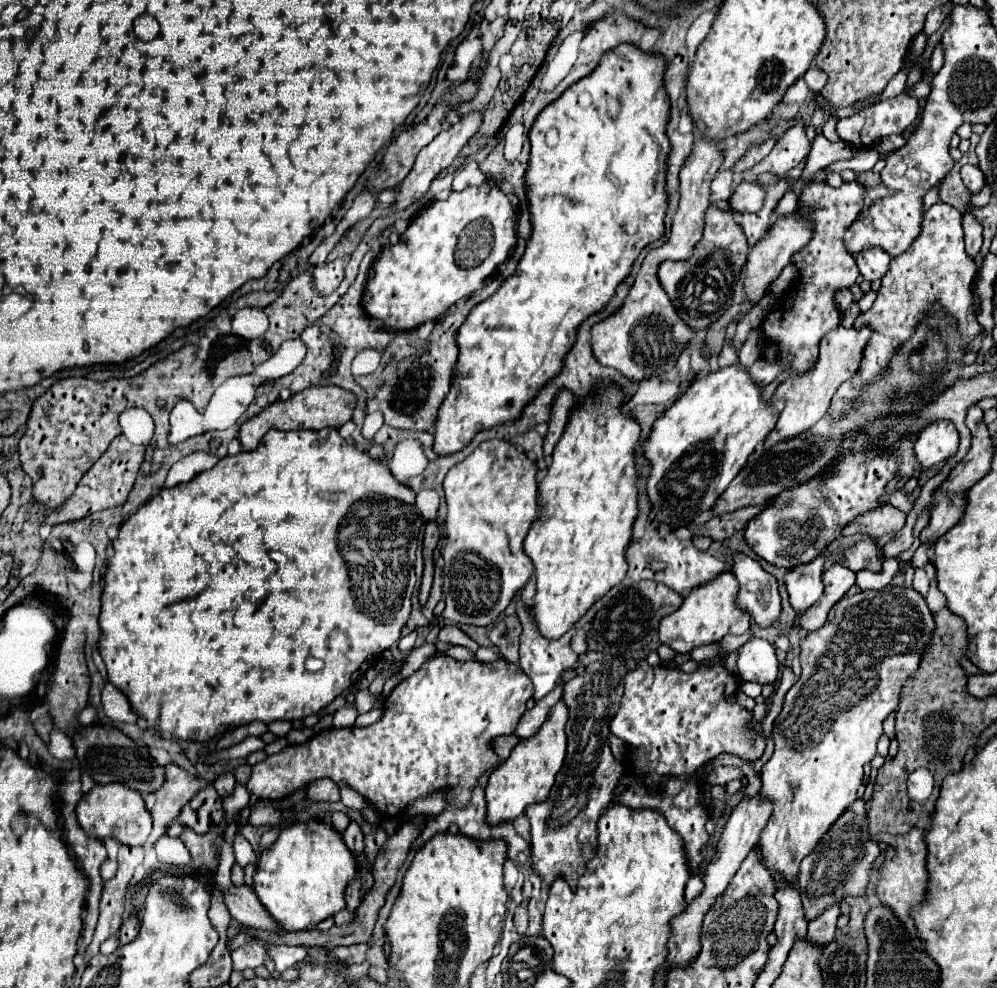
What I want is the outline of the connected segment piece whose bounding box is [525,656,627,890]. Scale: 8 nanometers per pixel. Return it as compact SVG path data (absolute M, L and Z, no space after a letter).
M615 656L609 662L587 664L579 676L563 686L563 702L569 708L569 720L565 724L567 756L557 772L551 796L525 810L531 822L531 864L541 878L543 890L549 890L557 878L563 878L575 888L585 872L585 862L597 852L597 820L611 802L617 780L623 774L621 762L609 748L609 722L619 710L625 674L623 656Z

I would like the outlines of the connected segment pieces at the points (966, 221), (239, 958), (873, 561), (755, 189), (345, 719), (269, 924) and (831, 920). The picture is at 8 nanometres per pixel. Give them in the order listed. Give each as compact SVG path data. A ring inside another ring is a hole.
M969 212L963 214L963 230L965 230L965 250L969 258L977 258L979 250L981 250L981 224L977 222L977 218Z
M259 940L245 942L241 948L233 952L233 970L245 970L245 968L257 968L265 966L269 962L267 948Z
M865 538L843 550L841 564L853 572L859 572L859 570L881 572L881 558L883 558L883 552L879 546L875 546L875 538Z
M743 182L733 190L727 202L729 202L729 210L733 212L757 212L763 206L763 198L765 192L759 184Z
M347 698L347 704L343 708L337 710L337 714L333 716L333 726L335 728L351 728L355 724L357 718L357 708L353 706L353 700Z
M231 886L229 892L225 892L225 904L231 918L239 924L249 928L277 928L249 886Z
M839 902L831 904L821 916L815 920L809 920L807 926L807 938L813 940L819 946L827 946L835 938L835 924L839 916Z

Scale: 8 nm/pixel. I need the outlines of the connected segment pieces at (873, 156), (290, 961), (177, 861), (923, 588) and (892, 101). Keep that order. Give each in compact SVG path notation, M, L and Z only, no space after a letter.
M858 149L855 157L850 160L840 160L830 164L829 170L840 173L843 170L851 169L856 172L869 171L880 159L879 153L874 149Z
M269 946L269 954L273 956L275 970L283 972L285 968L299 966L307 958L307 948L305 946Z
M167 834L161 836L155 842L155 852L161 862L175 864L175 866L189 866L189 852L179 838L171 838Z
M921 568L921 570L917 570L915 572L915 576L913 576L913 588L918 591L923 597L929 591L930 587L930 579L927 578L927 572Z
M919 56L919 58L915 60L913 68L911 68L909 74L907 74L905 90L903 90L899 96L893 96L893 98L889 98L889 100L881 100L881 102L877 102L877 104L873 104L873 106L861 110L861 112L857 112L857 114L847 116L847 118L839 118L839 120L837 120L837 126L835 126L839 138L841 138L843 142L855 146L855 148L867 148L869 144L873 144L873 142L879 140L879 138L885 138L885 136L889 136L889 134L901 134L901 132L905 132L907 126L911 126L911 124L915 122L917 114L919 114L919 100L917 100L915 96L909 96L907 90L909 90L911 86L915 86L915 84L921 80L921 72L923 72L923 56Z

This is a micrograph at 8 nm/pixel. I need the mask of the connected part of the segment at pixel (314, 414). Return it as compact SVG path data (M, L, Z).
M311 386L299 394L293 394L289 400L281 402L273 402L271 406L267 406L259 416L243 422L243 426L239 428L239 442L243 446L245 452L251 452L259 446L259 442L263 440L263 436L275 428L275 430L321 430L321 428L339 428L343 426L347 420L351 420L353 408L355 408L357 400L349 390L343 390L339 386Z

